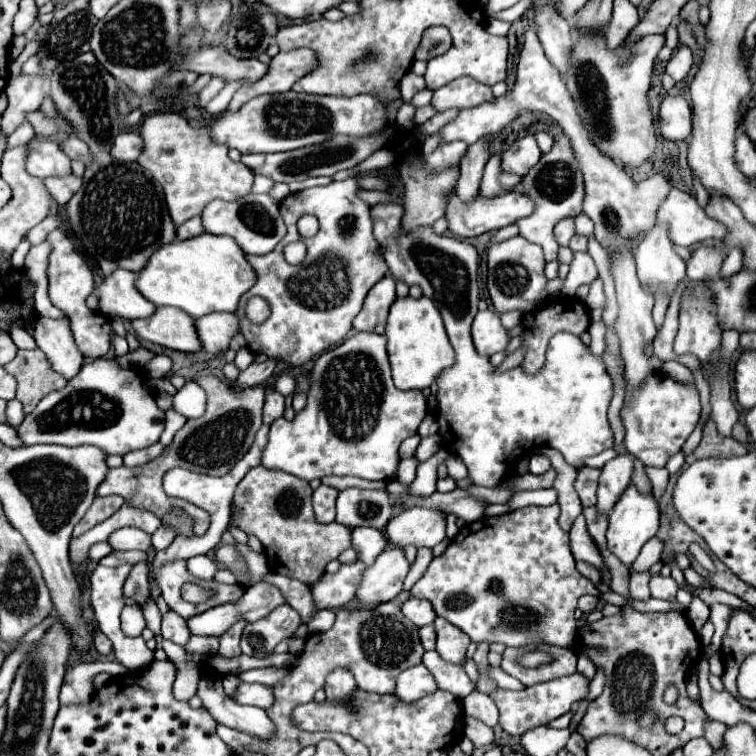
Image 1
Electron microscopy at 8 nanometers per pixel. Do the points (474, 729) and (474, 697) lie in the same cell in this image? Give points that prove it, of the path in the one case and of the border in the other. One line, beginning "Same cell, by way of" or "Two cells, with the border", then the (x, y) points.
Two cells, with the border (464, 717), (470, 716), (473, 718), (478, 718), (487, 726), (494, 728)

